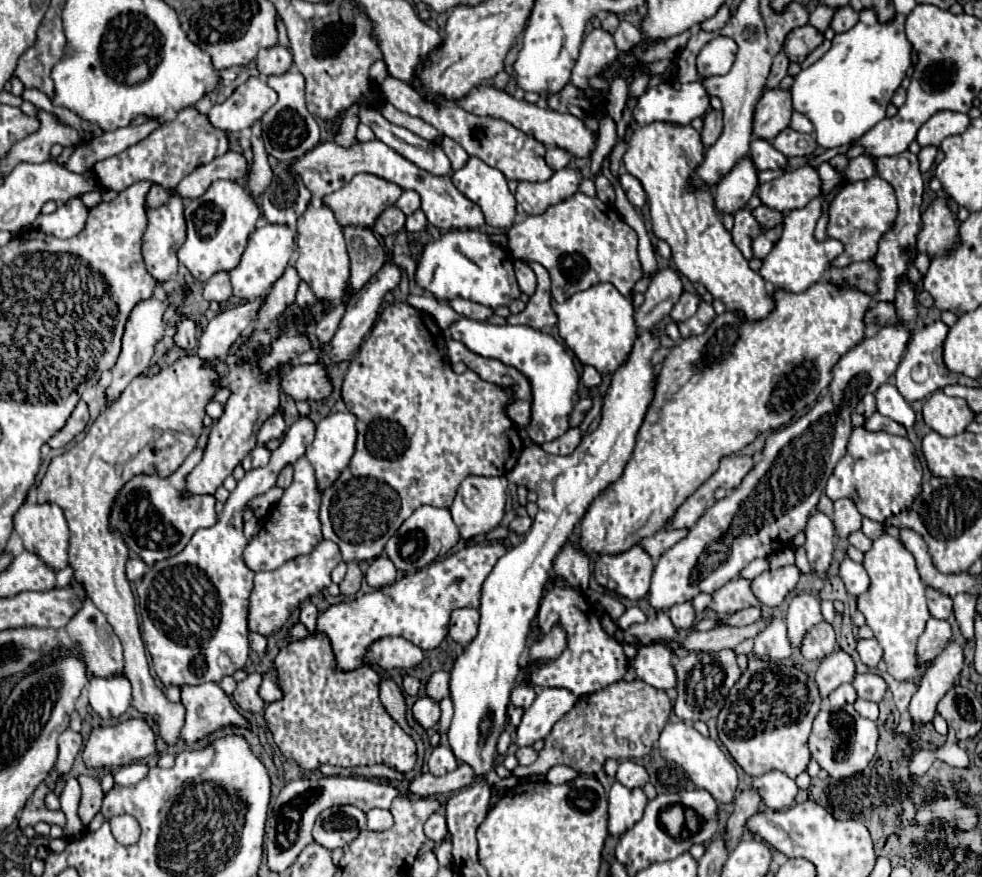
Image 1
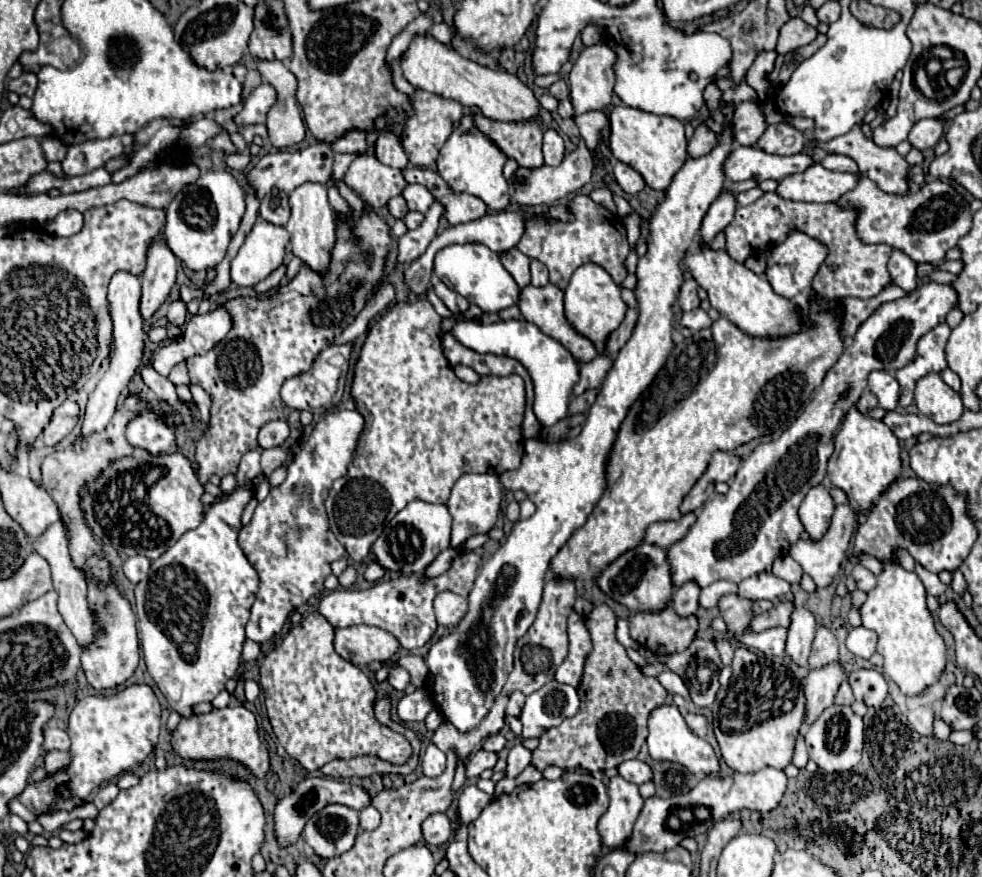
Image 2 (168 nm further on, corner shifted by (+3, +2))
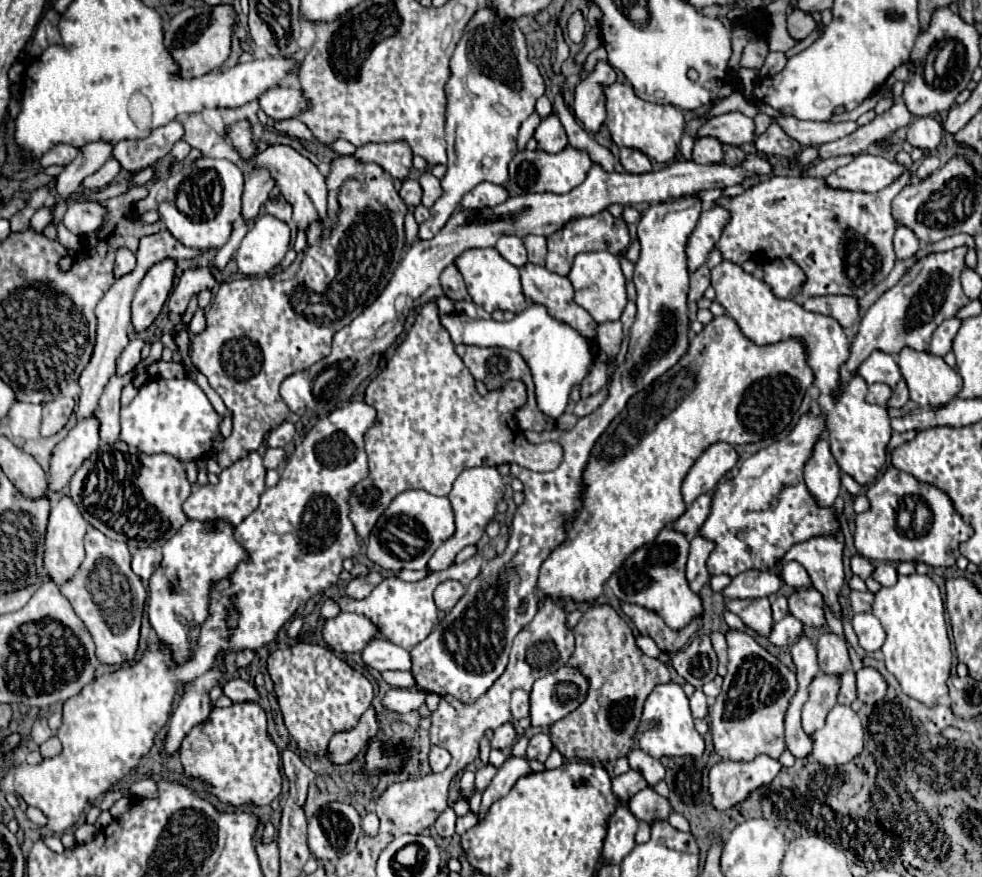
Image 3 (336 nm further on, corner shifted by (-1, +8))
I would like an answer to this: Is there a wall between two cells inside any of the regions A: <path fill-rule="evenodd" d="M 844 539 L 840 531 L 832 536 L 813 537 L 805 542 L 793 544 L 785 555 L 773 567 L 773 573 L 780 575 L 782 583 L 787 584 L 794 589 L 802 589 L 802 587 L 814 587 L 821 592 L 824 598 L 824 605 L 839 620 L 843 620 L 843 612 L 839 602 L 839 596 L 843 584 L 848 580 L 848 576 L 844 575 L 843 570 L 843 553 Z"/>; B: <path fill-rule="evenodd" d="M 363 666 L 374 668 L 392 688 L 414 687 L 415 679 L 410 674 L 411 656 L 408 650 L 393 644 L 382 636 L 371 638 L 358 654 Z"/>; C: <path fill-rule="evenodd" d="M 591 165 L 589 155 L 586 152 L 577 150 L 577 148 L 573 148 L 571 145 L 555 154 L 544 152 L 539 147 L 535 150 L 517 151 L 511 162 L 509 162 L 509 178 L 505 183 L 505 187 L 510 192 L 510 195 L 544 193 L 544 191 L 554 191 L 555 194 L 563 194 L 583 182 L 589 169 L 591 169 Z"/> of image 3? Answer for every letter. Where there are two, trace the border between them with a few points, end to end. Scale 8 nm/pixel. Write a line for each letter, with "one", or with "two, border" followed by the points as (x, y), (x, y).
A: two, border (780, 574), (781, 569), (789, 561), (796, 561), (808, 574), (812, 586)
B: two, border (409, 671), (387, 669), (380, 672)
C: one

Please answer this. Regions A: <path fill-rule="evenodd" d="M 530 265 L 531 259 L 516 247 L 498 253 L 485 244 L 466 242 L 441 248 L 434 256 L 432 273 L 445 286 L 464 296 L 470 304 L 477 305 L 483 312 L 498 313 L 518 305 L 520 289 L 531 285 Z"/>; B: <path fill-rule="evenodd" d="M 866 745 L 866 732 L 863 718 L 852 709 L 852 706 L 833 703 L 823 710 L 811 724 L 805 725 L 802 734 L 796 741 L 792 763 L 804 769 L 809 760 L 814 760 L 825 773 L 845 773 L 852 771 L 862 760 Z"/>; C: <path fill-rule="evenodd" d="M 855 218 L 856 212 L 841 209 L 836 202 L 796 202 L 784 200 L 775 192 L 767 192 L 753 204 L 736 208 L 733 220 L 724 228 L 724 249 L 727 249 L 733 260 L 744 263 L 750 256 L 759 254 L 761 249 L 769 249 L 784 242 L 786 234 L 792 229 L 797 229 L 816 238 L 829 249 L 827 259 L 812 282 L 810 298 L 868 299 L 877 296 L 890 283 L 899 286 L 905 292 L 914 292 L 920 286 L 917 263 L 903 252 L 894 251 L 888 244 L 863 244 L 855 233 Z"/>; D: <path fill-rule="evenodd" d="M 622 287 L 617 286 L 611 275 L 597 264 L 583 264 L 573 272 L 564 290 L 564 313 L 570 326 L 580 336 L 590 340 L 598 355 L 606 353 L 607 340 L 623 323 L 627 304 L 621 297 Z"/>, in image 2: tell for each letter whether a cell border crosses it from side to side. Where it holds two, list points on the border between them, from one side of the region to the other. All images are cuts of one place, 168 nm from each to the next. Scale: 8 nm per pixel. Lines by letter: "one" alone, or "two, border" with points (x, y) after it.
A: two, border (500, 253), (500, 263), (520, 288)
B: two, border (802, 732), (805, 746), (810, 759)
C: two, border (893, 250), (889, 254), (886, 266), (892, 282)
D: one

